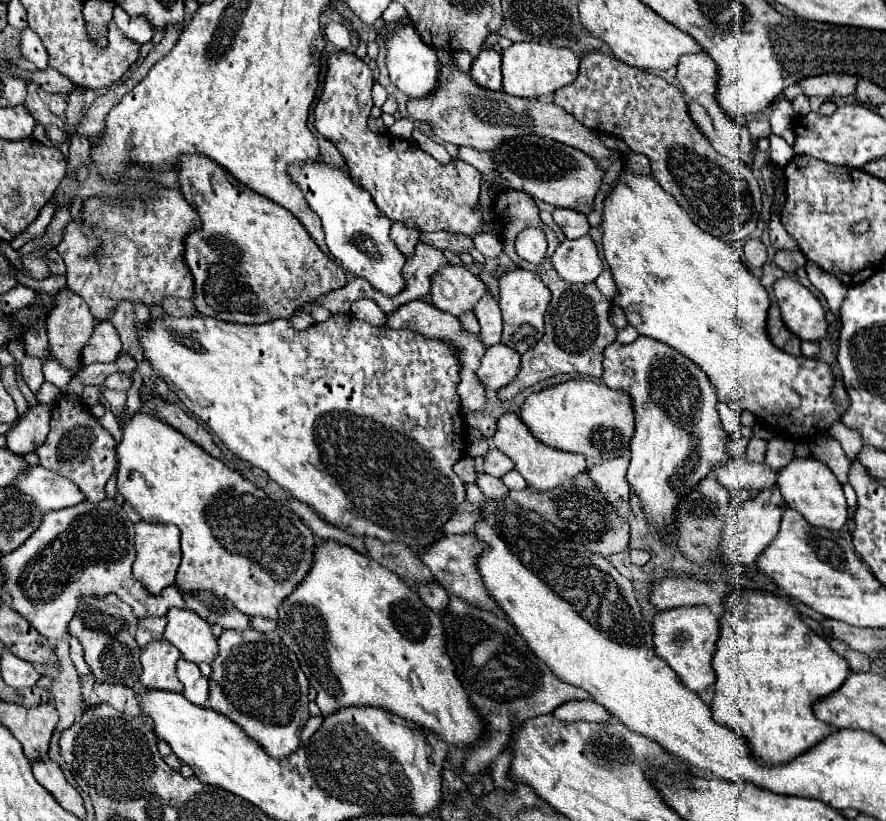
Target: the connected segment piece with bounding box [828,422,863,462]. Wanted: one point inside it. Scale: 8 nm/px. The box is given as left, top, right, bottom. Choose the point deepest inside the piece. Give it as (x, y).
(850, 440)

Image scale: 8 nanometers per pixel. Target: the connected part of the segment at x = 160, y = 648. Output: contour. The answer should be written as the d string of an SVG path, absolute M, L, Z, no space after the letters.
M165 640L151 642L141 654L141 684L149 690L181 692L183 686L175 676L175 664L181 652Z

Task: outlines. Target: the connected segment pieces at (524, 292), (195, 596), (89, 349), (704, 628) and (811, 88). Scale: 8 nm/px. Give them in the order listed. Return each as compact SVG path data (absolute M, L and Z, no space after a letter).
M517 268L513 272L507 272L499 278L499 308L503 314L503 344L513 348L517 354L525 354L533 344L537 344L543 336L543 316L547 310L547 304L551 300L551 294L547 286L541 282L541 278L529 270Z
M191 592L183 594L187 608L199 614L209 624L219 624L227 630L245 630L249 628L249 616L237 612L227 600L219 600L213 592Z
M99 322L95 326L93 336L81 350L83 362L79 368L85 368L93 362L113 362L113 360L117 360L119 352L121 352L121 340L119 340L115 328L107 322Z
M707 606L691 608L673 608L655 614L653 620L653 644L657 656L667 660L667 664L677 672L681 682L693 690L703 692L715 682L715 672L711 658L715 654L715 642L719 636L719 616L713 614Z
M821 74L811 76L799 82L799 88L805 96L821 96L821 98L835 98L835 96L851 96L855 92L857 76L849 74Z

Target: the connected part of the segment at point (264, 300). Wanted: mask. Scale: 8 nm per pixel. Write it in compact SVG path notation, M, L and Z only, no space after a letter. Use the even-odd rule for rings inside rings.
M181 154L177 176L183 198L197 210L201 218L201 226L189 232L183 240L183 260L195 282L193 302L197 314L225 322L263 324L277 318L291 318L303 304L315 302L319 296L325 296L327 292L339 290L347 284L345 270L333 260L327 260L327 256L317 248L317 244L293 214L237 182L235 176L231 176L211 158L203 154Z

